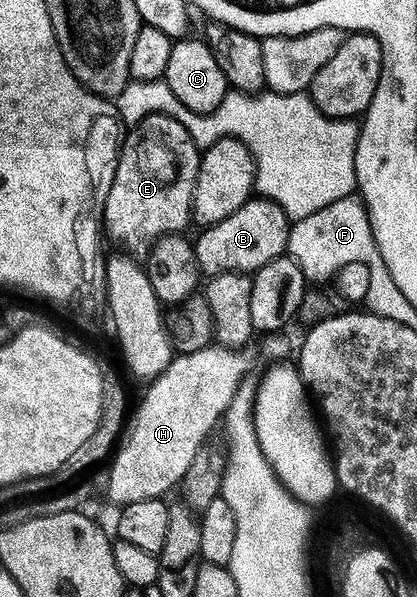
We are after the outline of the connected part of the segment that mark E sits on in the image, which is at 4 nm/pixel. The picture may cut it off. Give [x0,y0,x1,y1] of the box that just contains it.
[102,112,202,258]

